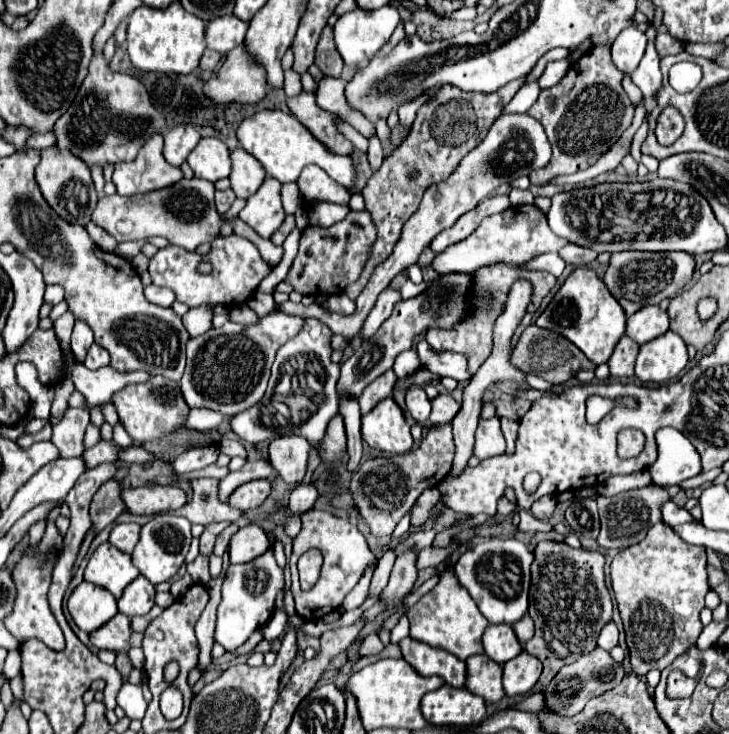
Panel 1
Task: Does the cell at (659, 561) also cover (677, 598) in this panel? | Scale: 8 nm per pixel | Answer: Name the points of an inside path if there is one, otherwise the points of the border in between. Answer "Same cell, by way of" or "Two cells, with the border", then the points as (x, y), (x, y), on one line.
Same cell, by way of (668, 580)

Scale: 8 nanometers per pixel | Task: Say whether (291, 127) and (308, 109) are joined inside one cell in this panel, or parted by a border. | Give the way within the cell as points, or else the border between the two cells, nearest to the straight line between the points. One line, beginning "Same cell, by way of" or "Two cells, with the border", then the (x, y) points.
Two cells, with the border (289, 112), (292, 112), (298, 118), (298, 121), (303, 123), (312, 132), (314, 137), (317, 137), (328, 147)

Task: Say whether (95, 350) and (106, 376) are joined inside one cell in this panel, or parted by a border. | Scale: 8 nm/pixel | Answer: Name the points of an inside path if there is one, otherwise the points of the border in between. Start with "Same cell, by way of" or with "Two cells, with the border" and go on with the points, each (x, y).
Two cells, with the border (83, 363), (88, 369), (93, 370), (99, 369), (103, 366), (109, 366)

